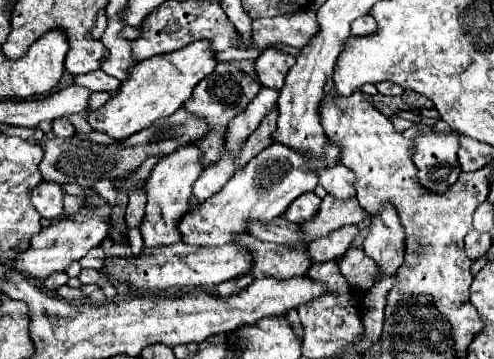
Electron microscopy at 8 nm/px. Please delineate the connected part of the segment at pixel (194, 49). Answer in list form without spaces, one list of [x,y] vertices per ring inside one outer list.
[[[204,41],[190,43],[186,49],[174,53],[140,61],[138,65],[134,65],[134,69],[130,69],[130,79],[120,85],[114,97],[106,105],[88,113],[86,121],[94,131],[106,133],[110,139],[122,141],[132,133],[150,127],[156,119],[172,115],[176,109],[180,109],[186,103],[186,99],[192,95],[196,83],[206,75],[210,75],[214,67],[216,67],[214,53],[210,45],[206,45]]]

